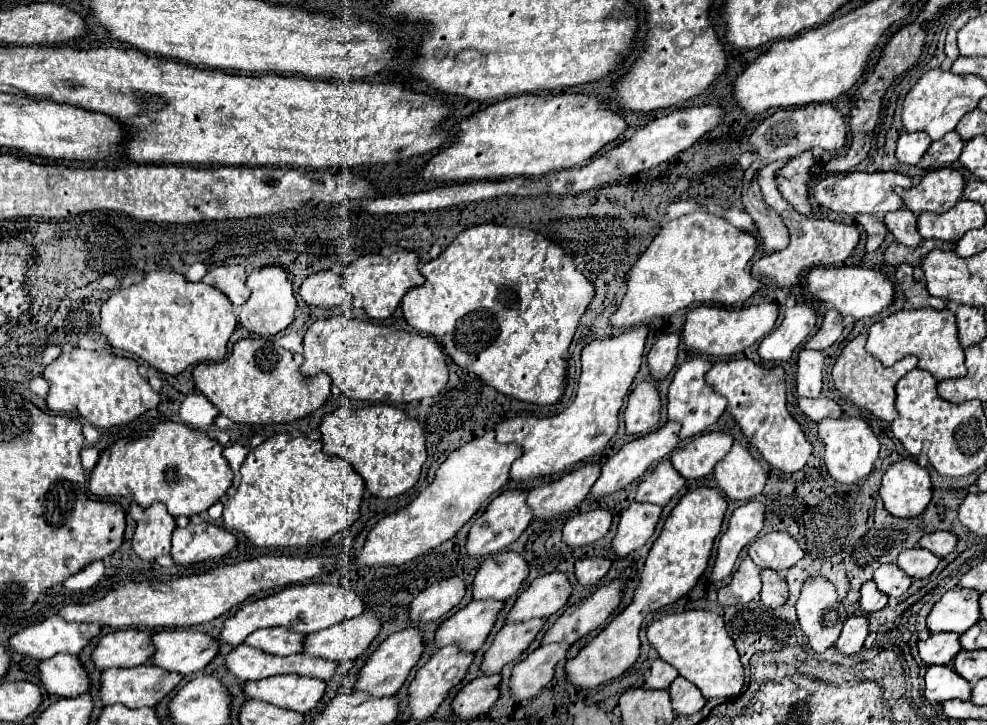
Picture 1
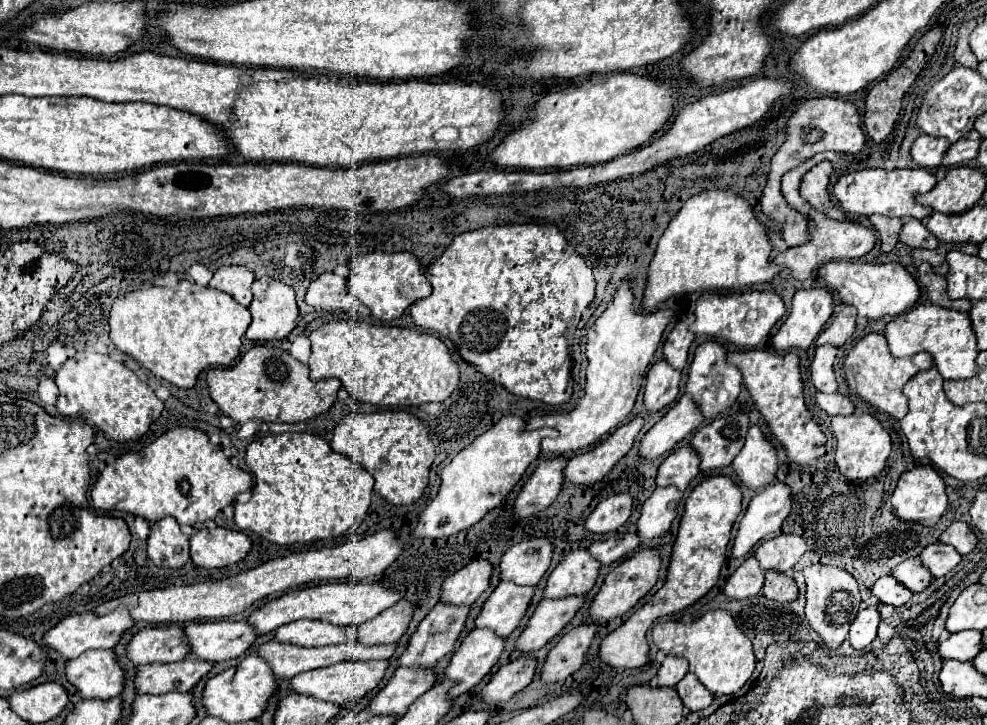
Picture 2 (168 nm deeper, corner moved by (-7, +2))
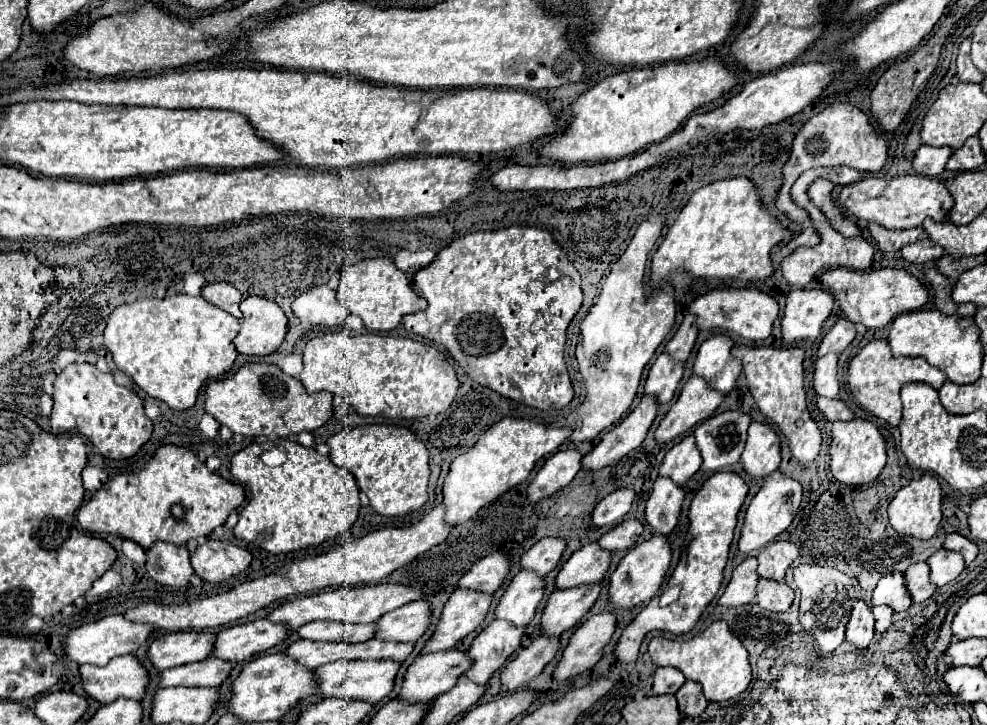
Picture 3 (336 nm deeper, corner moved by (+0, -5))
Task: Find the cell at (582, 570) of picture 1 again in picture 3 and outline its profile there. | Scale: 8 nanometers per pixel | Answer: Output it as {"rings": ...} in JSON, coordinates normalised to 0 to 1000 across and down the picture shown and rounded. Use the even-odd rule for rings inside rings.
{"rings":[[[634,717],[634,720],[626,723],[622,731],[614,734],[614,737],[606,745],[606,750],[608,750],[610,759],[616,759],[618,764],[622,764],[622,761],[640,756],[640,753],[646,748],[650,731],[652,731],[652,728],[650,728],[650,723],[648,723],[646,717]]]}

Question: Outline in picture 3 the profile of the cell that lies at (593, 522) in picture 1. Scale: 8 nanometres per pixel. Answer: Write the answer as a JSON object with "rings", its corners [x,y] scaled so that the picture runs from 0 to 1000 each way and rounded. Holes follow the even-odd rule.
{"rings":[[[628,673],[616,681],[612,690],[608,690],[600,706],[600,723],[604,728],[610,726],[622,726],[632,717],[634,706],[638,703],[642,690],[642,679],[638,673]]]}

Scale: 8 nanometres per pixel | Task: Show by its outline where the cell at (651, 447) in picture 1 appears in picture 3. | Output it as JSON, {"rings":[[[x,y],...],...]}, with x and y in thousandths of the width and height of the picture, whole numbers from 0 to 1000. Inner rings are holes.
{"rings":[[[699,519],[687,552],[681,557],[677,571],[667,585],[663,596],[665,612],[681,610],[683,604],[691,601],[695,593],[717,579],[732,552],[734,546],[723,535],[719,535],[711,521]]]}

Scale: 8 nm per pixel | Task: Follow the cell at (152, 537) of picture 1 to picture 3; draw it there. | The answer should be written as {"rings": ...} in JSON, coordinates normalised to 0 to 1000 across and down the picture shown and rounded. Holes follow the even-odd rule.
{"rings":[[[156,748],[148,759],[148,786],[152,797],[168,808],[188,808],[197,792],[193,781],[193,761],[188,753],[178,753],[174,748]]]}

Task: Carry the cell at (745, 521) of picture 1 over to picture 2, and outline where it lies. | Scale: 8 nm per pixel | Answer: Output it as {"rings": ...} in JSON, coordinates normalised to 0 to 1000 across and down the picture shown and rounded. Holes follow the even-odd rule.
{"rings":[[[785,663],[771,674],[759,694],[757,708],[751,716],[743,768],[757,766],[765,749],[791,730],[793,719],[801,708],[801,674],[799,669]]]}

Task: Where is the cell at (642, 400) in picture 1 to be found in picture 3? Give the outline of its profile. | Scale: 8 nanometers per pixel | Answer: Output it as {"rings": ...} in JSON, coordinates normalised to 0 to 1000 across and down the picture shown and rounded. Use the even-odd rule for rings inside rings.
{"rings":[[[669,488],[659,505],[652,543],[665,549],[665,557],[677,557],[685,541],[685,532],[693,516],[693,502],[685,502],[677,488]]]}

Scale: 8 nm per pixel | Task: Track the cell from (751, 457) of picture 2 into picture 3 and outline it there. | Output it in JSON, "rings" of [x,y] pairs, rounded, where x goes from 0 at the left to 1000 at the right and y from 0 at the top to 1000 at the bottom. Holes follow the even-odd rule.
{"rings":[[[762,582],[750,637],[758,657],[776,659],[790,643],[790,601],[780,588]]]}

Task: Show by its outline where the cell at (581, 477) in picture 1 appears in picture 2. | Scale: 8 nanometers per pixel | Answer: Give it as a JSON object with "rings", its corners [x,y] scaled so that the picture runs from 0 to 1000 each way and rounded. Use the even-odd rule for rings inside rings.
{"rings":[[[643,575],[637,583],[625,589],[611,611],[605,617],[583,628],[576,641],[572,644],[572,663],[585,666],[585,669],[601,669],[609,663],[621,641],[637,625],[637,619],[643,611],[645,597],[651,589],[651,575]]]}

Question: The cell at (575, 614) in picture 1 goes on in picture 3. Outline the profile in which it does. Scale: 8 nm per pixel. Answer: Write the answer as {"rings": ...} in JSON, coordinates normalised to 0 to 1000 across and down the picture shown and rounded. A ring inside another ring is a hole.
{"rings":[[[661,739],[659,745],[642,753],[624,781],[624,786],[618,794],[616,806],[616,828],[624,839],[642,839],[648,830],[659,828],[667,811],[671,808],[671,800],[679,783],[679,748],[675,739]]]}

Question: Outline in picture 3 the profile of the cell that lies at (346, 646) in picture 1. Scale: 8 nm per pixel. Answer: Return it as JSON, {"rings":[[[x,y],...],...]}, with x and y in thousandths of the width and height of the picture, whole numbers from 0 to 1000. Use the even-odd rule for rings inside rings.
{"rings":[[[430,828],[409,833],[383,855],[381,877],[397,886],[421,886],[436,861],[436,841]]]}

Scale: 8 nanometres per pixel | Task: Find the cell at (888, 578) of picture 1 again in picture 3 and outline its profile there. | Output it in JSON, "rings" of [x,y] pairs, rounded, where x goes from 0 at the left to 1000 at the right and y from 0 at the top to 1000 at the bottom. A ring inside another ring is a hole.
{"rings":[[[938,775],[924,778],[916,789],[916,806],[920,808],[920,817],[924,819],[924,830],[936,830],[946,819],[948,808],[942,803],[940,792],[942,792],[942,783]]]}

